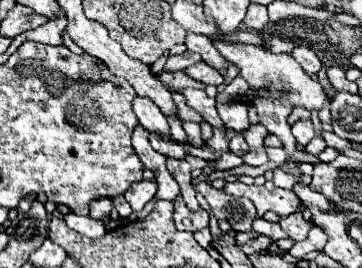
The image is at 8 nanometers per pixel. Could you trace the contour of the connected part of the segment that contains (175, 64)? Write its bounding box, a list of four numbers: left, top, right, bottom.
[166,52,202,72]

